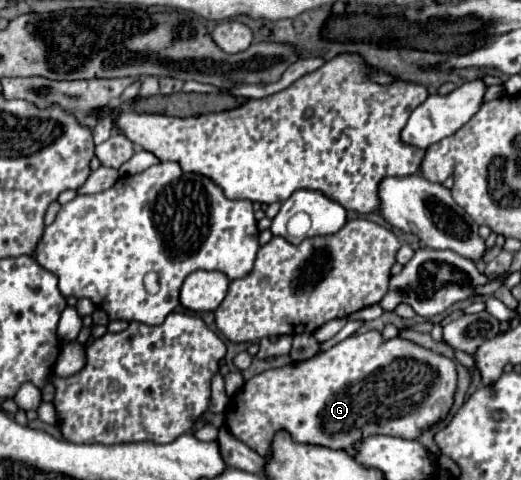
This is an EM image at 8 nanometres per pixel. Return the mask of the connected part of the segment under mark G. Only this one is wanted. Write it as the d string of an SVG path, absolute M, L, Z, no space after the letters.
M366 331L350 335L338 345L320 351L312 359L288 363L278 369L248 379L240 391L230 399L224 411L228 431L262 457L272 457L272 443L276 433L286 431L294 443L312 443L328 449L342 449L356 455L354 445L372 435L392 435L404 439L418 439L422 431L444 421L454 405L458 383L456 361L420 347L414 341L394 337L384 339L380 331Z

